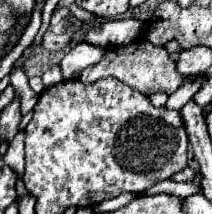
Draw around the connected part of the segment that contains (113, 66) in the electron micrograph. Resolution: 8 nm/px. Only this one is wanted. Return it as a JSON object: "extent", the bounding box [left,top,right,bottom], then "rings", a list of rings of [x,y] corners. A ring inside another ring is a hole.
{"extent":[79,39,185,95],"rings":[[[137,39],[124,47],[107,49],[105,56],[97,65],[81,71],[81,75],[79,75],[79,79],[83,83],[93,83],[103,77],[115,77],[115,79],[131,85],[133,89],[141,91],[143,95],[153,95],[153,93],[171,95],[181,87],[181,83],[185,79],[181,73],[177,73],[175,61],[169,59],[169,53],[163,47],[155,47],[144,39]]]}

